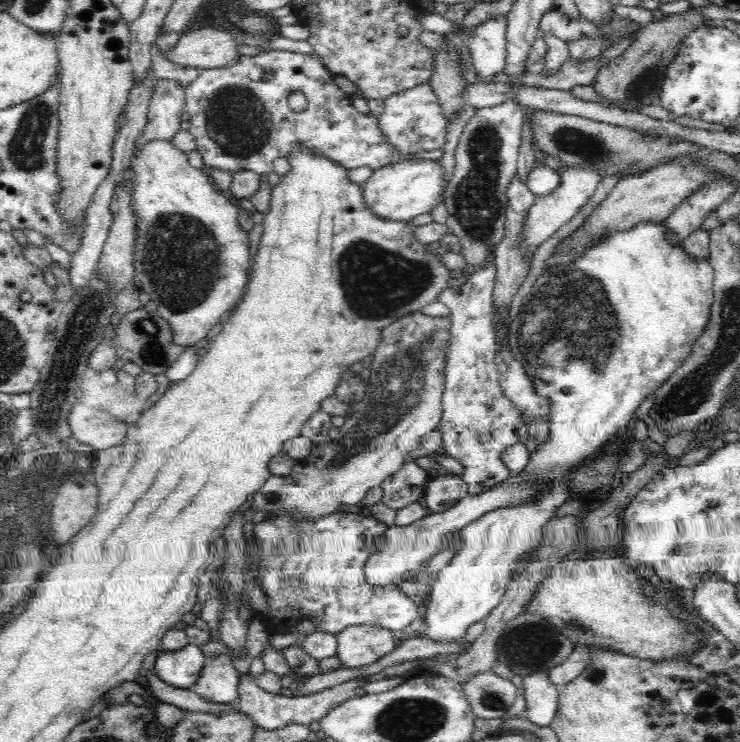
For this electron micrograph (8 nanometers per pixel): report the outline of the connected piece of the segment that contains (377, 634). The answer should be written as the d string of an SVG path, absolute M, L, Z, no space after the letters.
M367 624L344 628L337 634L337 640L336 654L343 664L341 668L346 669L369 666L396 648L392 631Z

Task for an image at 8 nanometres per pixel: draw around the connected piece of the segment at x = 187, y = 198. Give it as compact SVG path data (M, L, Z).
M162 140L144 142L140 146L140 150L134 150L134 158L131 160L131 182L133 182L133 185L131 186L130 204L132 205L132 212L135 212L136 217L138 217L133 249L135 284L140 288L140 292L148 294L148 298L158 304L156 312L170 323L172 331L174 331L174 343L182 346L197 346L201 340L205 340L208 330L212 326L213 328L218 326L220 318L226 312L231 311L236 302L244 296L252 259L250 259L250 237L248 237L248 231L241 227L238 222L237 204L230 199L228 194L218 194L214 190L215 186L210 184L208 174L204 176L204 170L196 170L188 163L187 159L185 154L172 146L172 142Z

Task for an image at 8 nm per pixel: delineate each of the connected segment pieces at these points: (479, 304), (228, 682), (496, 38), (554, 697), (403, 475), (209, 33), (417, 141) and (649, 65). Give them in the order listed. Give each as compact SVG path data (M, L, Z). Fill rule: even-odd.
M496 255L488 260L486 266L477 270L469 270L465 281L457 287L448 287L440 292L438 299L450 309L452 328L450 328L449 360L445 370L445 388L442 396L442 418L439 430L442 431L443 445L441 451L448 453L464 465L462 479L468 485L468 494L478 494L490 488L493 484L508 478L508 469L500 460L504 450L527 440L527 427L519 419L519 410L506 398L498 384L499 370L495 360L497 350L496 332L492 328L494 284L496 284Z
M218 654L209 658L191 689L215 704L236 703L238 700L237 670L230 663L230 657Z
M498 16L490 22L476 26L471 39L466 42L476 77L482 82L492 81L503 72L506 25L507 17Z
M548 670L536 671L519 679L524 689L527 708L524 716L538 724L548 726L559 708L559 688L550 681Z
M413 460L405 462L398 472L381 482L382 504L398 510L415 500L422 500L425 478L426 471L418 467Z
M214 27L185 31L180 40L163 52L164 58L184 68L222 68L233 63L239 56L230 34L214 30Z
M419 85L417 88L395 93L394 95L390 95L385 102L384 112L377 118L378 126L386 138L389 138L390 145L394 146L394 149L398 150L398 154L402 155L403 158L408 155L417 155L422 152L430 152L443 148L447 143L447 117L443 114L440 100L430 85Z
M691 6L685 12L670 13L659 21L653 20L638 31L634 42L628 46L624 54L619 54L600 69L596 82L592 86L596 93L602 96L607 107L616 105L622 110L637 112L643 106L657 103L666 76L666 68L675 56L677 46L692 29L706 26L704 22L709 20L706 15L699 14L697 8Z

